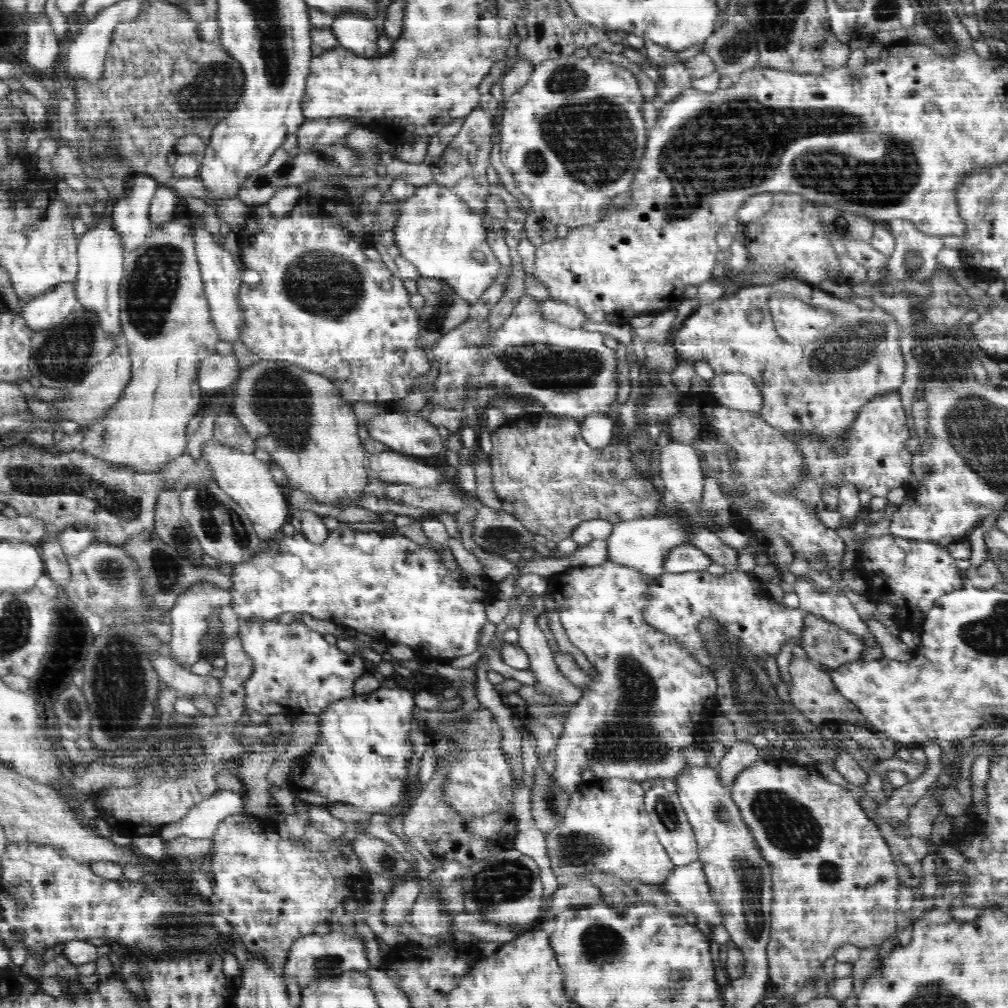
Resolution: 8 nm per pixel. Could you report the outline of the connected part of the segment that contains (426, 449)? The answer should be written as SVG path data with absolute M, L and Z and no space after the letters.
M388 408L384 414L364 420L370 436L396 453L412 458L417 456L443 455L446 441L442 440L438 429L420 416L408 416Z

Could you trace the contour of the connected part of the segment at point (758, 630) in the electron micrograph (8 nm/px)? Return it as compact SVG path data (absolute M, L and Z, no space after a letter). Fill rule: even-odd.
M708 571L698 572L683 572L683 573L664 573L658 577L652 577L653 584L649 587L649 596L651 596L650 605L644 608L644 618L648 625L668 634L670 639L676 639L676 643L682 643L686 649L693 655L693 658L700 664L710 664L707 666L714 674L714 667L712 667L712 660L710 660L710 653L708 653L705 647L705 640L697 629L701 620L706 617L712 617L718 626L722 625L726 629L728 635L732 635L732 638L742 641L742 647L749 651L749 654L755 656L755 660L761 662L761 666L764 668L764 662L762 657L765 654L773 655L774 658L779 653L782 644L785 641L792 642L794 644L793 657L807 658L805 650L801 648L799 642L801 638L801 621L803 616L800 614L800 608L791 608L784 605L771 602L769 591L767 586L764 585L753 574L741 571L726 572L724 575L714 576Z

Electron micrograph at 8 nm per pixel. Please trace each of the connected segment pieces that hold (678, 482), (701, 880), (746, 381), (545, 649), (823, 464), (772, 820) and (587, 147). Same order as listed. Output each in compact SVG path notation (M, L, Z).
M670 440L667 445L661 447L657 464L660 480L666 490L669 490L674 495L674 500L687 502L687 504L691 504L692 501L700 502L705 481L702 465L700 465L700 457L698 457L696 449L686 443Z
M694 861L686 866L675 867L671 875L662 884L662 889L670 893L672 898L685 909L694 912L698 918L710 924L722 924L724 915L714 900L714 891L710 890L704 869L700 861Z
M715 374L708 384L718 405L730 411L748 411L758 414L765 405L763 391L750 375Z
M524 603L525 606L522 606L522 618L521 623L515 629L518 631L518 642L526 652L529 657L530 662L530 671L535 675L535 688L539 690L542 694L550 696L554 700L554 706L560 706L560 704L574 704L582 698L582 690L579 687L576 687L562 672L560 668L556 665L554 661L553 651L548 646L548 641L544 637L544 633L538 626L537 618L539 617L538 612L533 610L528 603Z
M890 391L886 396L877 394L869 401L866 401L857 411L857 415L853 418L853 423L841 433L840 437L820 437L818 433L808 433L806 430L793 430L788 433L780 429L781 434L797 447L801 452L802 468L798 473L796 481L789 484L788 489L782 490L780 494L784 494L785 498L794 498L801 500L802 503L817 505L822 500L822 492L824 486L838 487L844 482L853 484L858 491L864 490L872 496L884 496L888 492L892 492L893 488L904 487L904 478L911 474L912 452L906 449L906 442L914 435L910 429L906 428L905 412L896 412L902 406L900 402L900 394Z
M758 760L739 772L736 782L730 788L730 795L734 803L740 809L740 815L743 816L744 823L751 828L755 840L758 842L760 852L772 864L772 884L773 884L773 912L774 919L771 926L769 943L767 944L767 961L769 964L769 980L771 988L777 989L784 994L796 995L796 992L804 989L805 980L816 972L817 968L822 968L822 964L831 956L834 956L835 950L845 944L853 944L857 947L879 946L890 936L896 933L896 910L898 907L899 889L903 887L897 874L897 864L895 863L891 848L887 840L884 839L880 827L866 816L860 800L854 800L852 793L838 784L833 784L830 780L823 777L814 767L814 765L804 761L793 764L774 765L767 763L766 760Z
M558 56L558 58L546 59L534 67L533 74L522 88L518 89L505 101L505 110L501 125L501 161L512 172L516 186L524 196L528 196L531 202L531 210L541 222L554 222L554 225L564 224L571 228L580 226L594 226L594 222L600 220L600 210L604 204L608 204L616 194L631 191L636 172L643 162L644 152L647 150L648 129L642 116L642 104L645 97L642 96L636 78L632 72L598 58L576 58L576 56Z

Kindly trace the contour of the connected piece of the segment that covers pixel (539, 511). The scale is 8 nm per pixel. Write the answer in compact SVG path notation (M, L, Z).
M530 414L508 419L504 425L491 434L493 450L490 453L493 485L502 501L510 502L514 516L527 530L546 537L548 541L562 541L571 537L578 524L586 520L608 520L613 524L638 518L668 516L663 510L662 496L649 479L635 469L626 440L619 439L618 430L610 444L604 448L592 448L583 439L578 421L555 417L550 414Z

